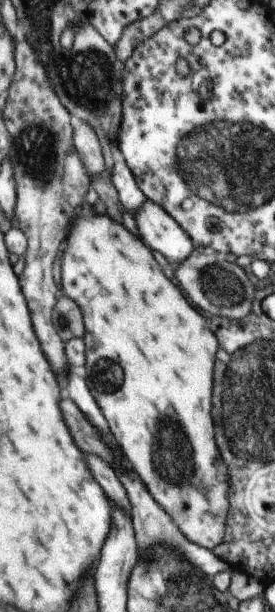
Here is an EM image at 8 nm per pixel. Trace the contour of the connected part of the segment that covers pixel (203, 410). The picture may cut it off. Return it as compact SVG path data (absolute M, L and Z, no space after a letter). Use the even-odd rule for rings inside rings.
M86 204L80 209L80 214L73 218L73 227L69 227L69 235L65 235L65 251L62 251L61 259L58 262L58 275L61 275L61 289L65 296L71 299L77 299L76 304L85 311L85 335L84 340L84 367L87 369L87 378L85 383L93 396L93 399L100 407L113 437L120 445L120 451L125 457L130 469L147 488L149 495L161 506L161 509L171 518L176 528L187 538L187 541L212 550L222 542L224 529L226 528L226 517L229 512L228 489L228 471L219 453L217 445L213 441L213 421L211 421L211 373L213 373L213 361L215 361L215 351L217 351L217 341L213 333L207 329L205 321L201 315L183 299L179 289L163 275L159 265L155 263L151 251L139 241L138 237L131 235L123 224L117 220L111 219L107 212L97 214Z

